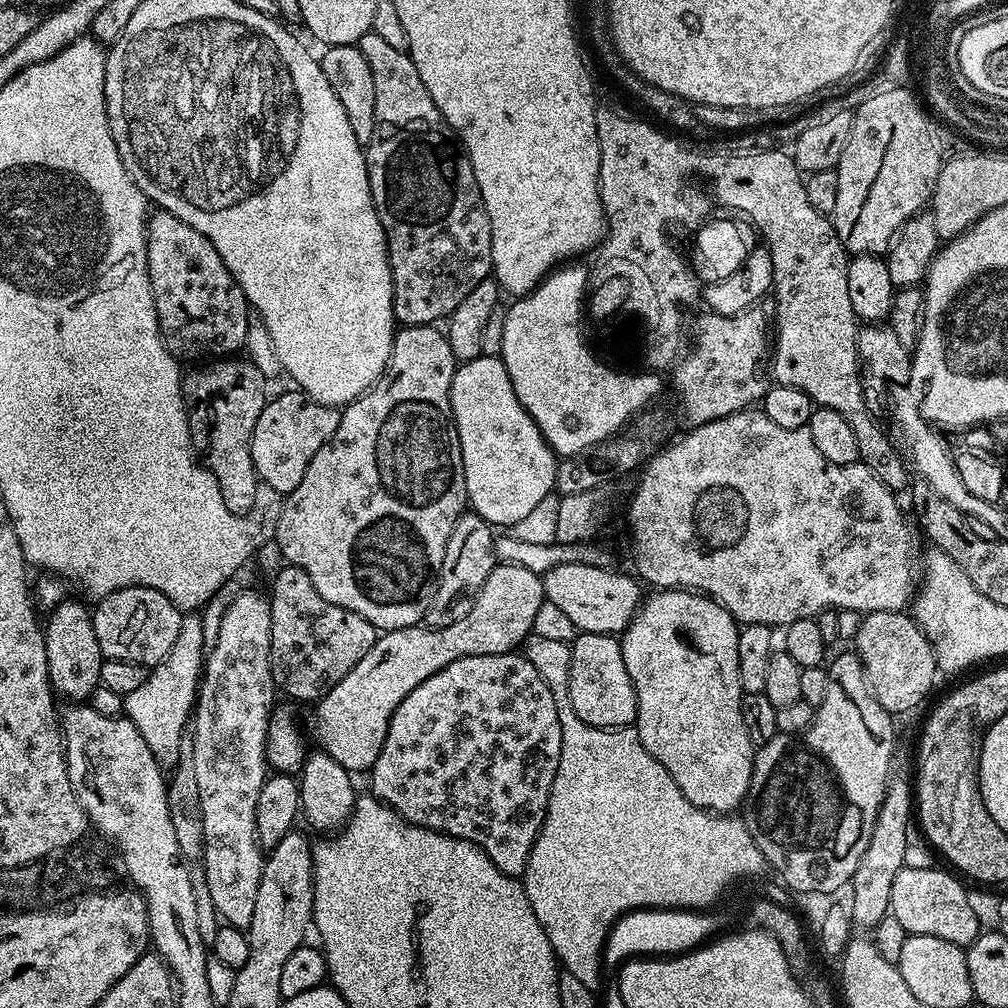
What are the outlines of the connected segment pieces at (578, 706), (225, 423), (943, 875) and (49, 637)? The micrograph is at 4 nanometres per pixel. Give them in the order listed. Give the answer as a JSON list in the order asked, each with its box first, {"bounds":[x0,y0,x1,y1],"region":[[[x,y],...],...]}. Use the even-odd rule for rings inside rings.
[{"bounds":[568,632,636,728],"region":[[[580,632],[577,640],[571,641],[572,653],[568,667],[568,697],[574,706],[574,714],[582,722],[595,728],[627,728],[636,722],[636,691],[626,674],[626,662],[622,662],[622,650],[615,635],[597,632]]]},{"bounds":[182,358,266,516],"region":[[[217,358],[193,367],[196,369],[189,376],[187,373],[183,377],[182,387],[184,404],[188,408],[188,425],[195,455],[218,482],[218,490],[222,490],[222,502],[226,510],[230,510],[231,515],[247,516],[253,511],[255,495],[258,494],[261,485],[250,454],[250,442],[254,434],[254,425],[258,423],[258,414],[262,414],[266,403],[266,395],[264,396],[266,379],[249,359],[236,359],[240,358]]]},{"bounds":[890,866,982,946],"region":[[[939,866],[900,868],[890,890],[890,915],[898,918],[911,935],[930,934],[934,938],[946,938],[946,942],[967,946],[980,936],[982,925],[972,909],[967,890],[951,876],[951,871],[948,872],[943,872]]]},{"bounds":[43,598,106,702],"region":[[[65,598],[59,606],[47,613],[48,624],[43,625],[46,642],[48,681],[57,697],[65,696],[68,702],[84,702],[95,688],[101,687],[102,662],[106,658],[98,646],[98,634],[94,634],[94,622],[89,605],[80,600]]]}]

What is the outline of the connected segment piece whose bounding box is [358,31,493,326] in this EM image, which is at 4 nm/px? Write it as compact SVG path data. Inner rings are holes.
M373 31L362 34L358 47L362 50L362 55L366 57L366 62L370 66L370 74L374 78L374 134L372 141L366 145L364 161L368 171L372 201L378 218L382 222L384 237L388 240L388 261L392 267L392 309L396 315L397 325L435 325L451 316L452 311L458 306L458 302L462 302L462 298L466 298L466 294L470 294L470 290L474 290L474 286L478 286L478 282L487 280L493 275L490 218L486 214L486 206L482 202L482 194L478 190L478 182L474 178L470 158L462 151L456 133L444 121L438 106L434 106L434 98L430 98L430 90L426 90L422 78L418 78L418 66L414 66L411 56L407 52L397 50L395 46L390 46L390 42L386 42L386 38L382 38L382 34Z

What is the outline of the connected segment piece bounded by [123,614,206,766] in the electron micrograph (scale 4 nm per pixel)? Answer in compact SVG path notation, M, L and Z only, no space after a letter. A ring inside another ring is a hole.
M188 614L180 621L178 630L178 642L170 650L170 654L162 663L155 665L148 673L148 680L138 686L138 690L132 690L128 696L124 697L123 715L128 717L134 726L138 726L138 734L146 738L146 746L150 746L150 754L160 761L161 765L176 764L180 760L180 743L185 743L186 729L194 715L196 707L196 694L204 671L206 659L206 643L203 638L201 617L196 614Z

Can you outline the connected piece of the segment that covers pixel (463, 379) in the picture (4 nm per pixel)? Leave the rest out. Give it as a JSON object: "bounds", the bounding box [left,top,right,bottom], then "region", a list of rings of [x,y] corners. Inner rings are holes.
{"bounds":[448,354,556,526],"region":[[[481,354],[473,360],[463,361],[456,369],[448,397],[452,403],[452,419],[460,435],[466,494],[471,511],[477,512],[493,526],[509,526],[518,522],[530,512],[528,504],[536,506],[556,488],[556,453],[545,442],[534,418],[530,418],[530,414],[520,406],[503,360]]]}

